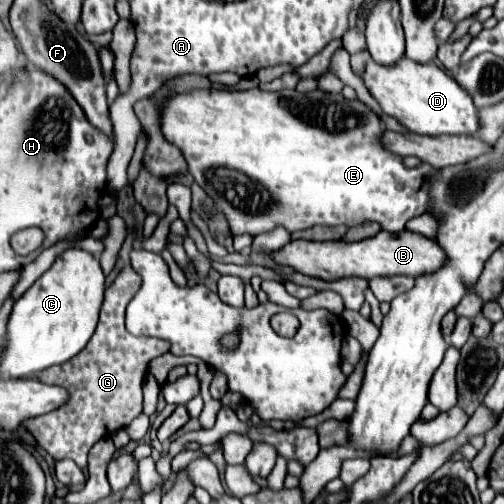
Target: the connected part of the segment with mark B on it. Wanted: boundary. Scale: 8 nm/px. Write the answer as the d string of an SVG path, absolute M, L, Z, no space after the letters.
M379 232L377 236L361 242L307 242L295 240L289 242L279 252L271 254L279 264L291 266L293 270L315 276L327 282L341 280L341 278L391 278L391 276L411 276L419 278L425 274L433 274L447 264L447 254L437 244L437 240L421 236L417 232L397 232L389 236L387 232Z

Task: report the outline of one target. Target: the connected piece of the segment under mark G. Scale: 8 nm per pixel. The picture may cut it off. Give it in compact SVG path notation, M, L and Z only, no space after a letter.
M131 266L123 268L115 282L105 290L99 324L89 344L79 352L79 356L73 356L73 360L37 374L37 378L45 380L47 384L63 384L71 394L69 406L65 404L65 408L57 408L45 416L27 420L25 424L39 446L55 460L69 458L75 460L79 468L87 468L87 454L91 446L97 440L129 426L129 422L143 412L141 384L147 374L149 362L155 356L165 354L169 350L169 344L165 344L165 340L161 338L133 336L127 332L125 308L139 286L141 278L137 276L137 272Z

